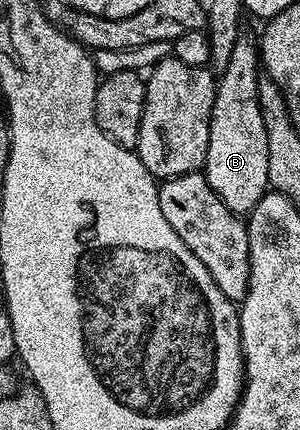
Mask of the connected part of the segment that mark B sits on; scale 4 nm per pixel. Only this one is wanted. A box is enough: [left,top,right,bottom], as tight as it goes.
[203,35,270,215]

